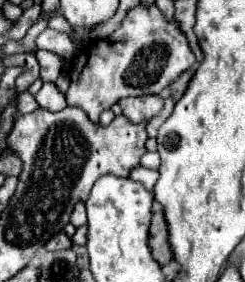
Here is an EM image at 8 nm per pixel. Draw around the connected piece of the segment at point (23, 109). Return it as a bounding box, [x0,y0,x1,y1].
[16,93,40,117]

